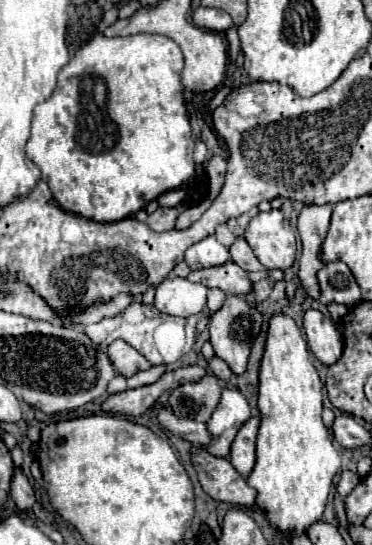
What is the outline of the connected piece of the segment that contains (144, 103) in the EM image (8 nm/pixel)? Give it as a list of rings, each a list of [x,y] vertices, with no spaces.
[[[96,34],[86,46],[76,50],[72,60],[60,70],[58,86],[56,86],[54,94],[50,96],[50,100],[46,100],[34,108],[32,132],[26,142],[26,156],[42,170],[42,180],[50,186],[54,200],[64,210],[80,214],[80,216],[96,220],[96,222],[124,220],[124,218],[136,214],[138,210],[142,210],[148,202],[156,200],[160,194],[182,188],[194,176],[194,160],[192,160],[194,140],[192,140],[188,114],[184,108],[184,98],[182,98],[182,92],[184,92],[182,82],[180,82],[182,66],[184,66],[184,56],[182,56],[178,44],[174,40],[170,40],[168,36],[160,36],[160,34],[136,34],[136,36],[124,36],[124,38],[120,38],[120,36],[108,38],[104,34]]]

